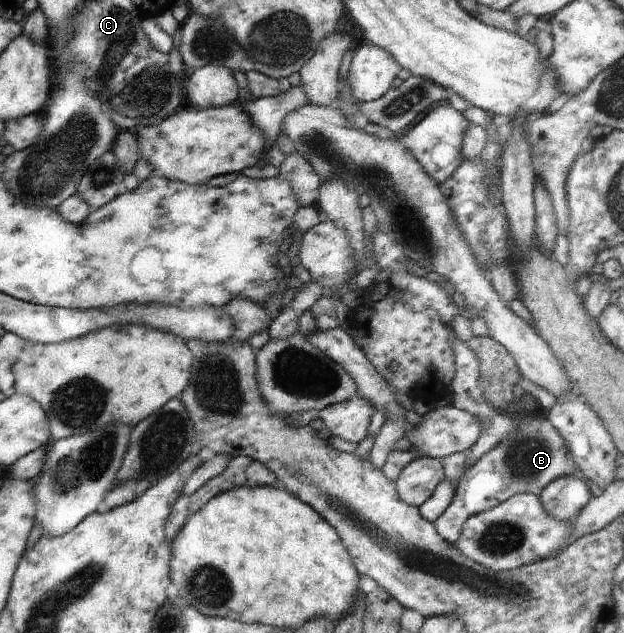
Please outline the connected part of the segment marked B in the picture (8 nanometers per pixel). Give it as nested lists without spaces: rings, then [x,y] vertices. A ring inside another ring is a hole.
[[[534,414],[518,416],[515,430],[503,438],[495,448],[484,454],[473,466],[467,467],[455,484],[455,494],[445,512],[435,520],[437,534],[455,545],[465,521],[473,515],[485,512],[511,496],[529,493],[539,496],[547,484],[562,476],[580,475],[563,438],[549,422]]]

